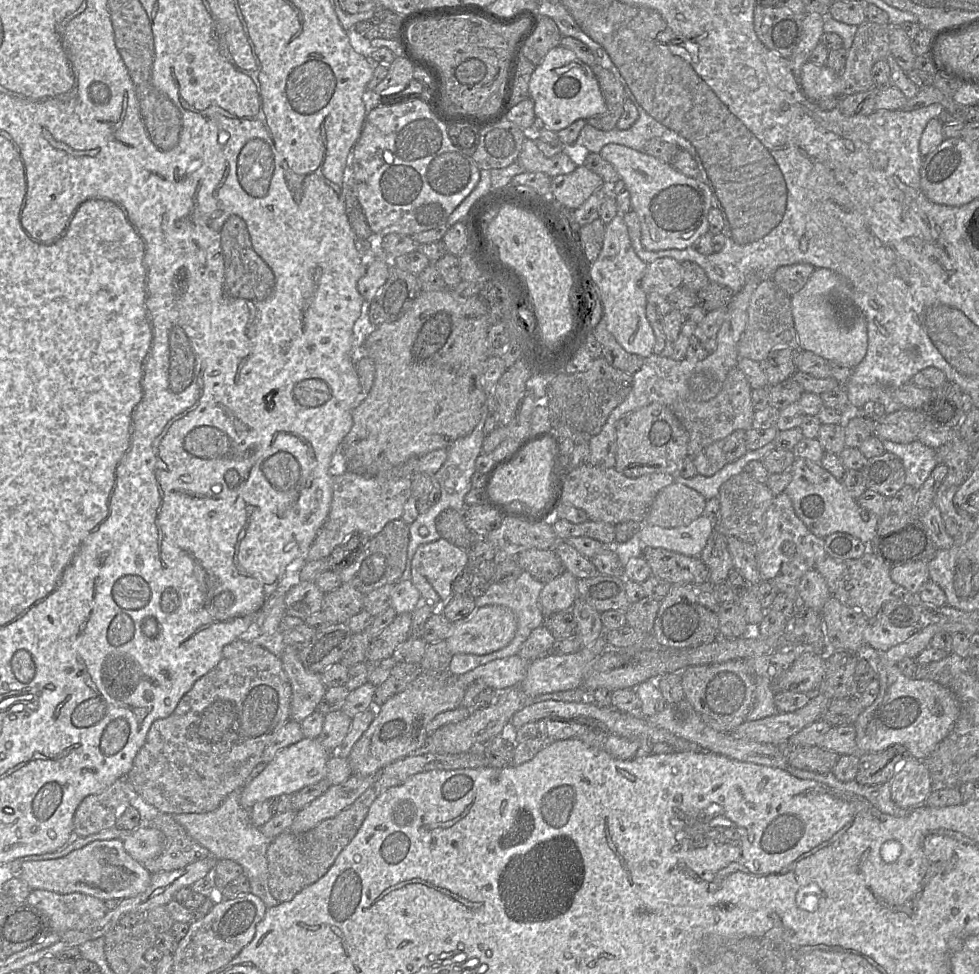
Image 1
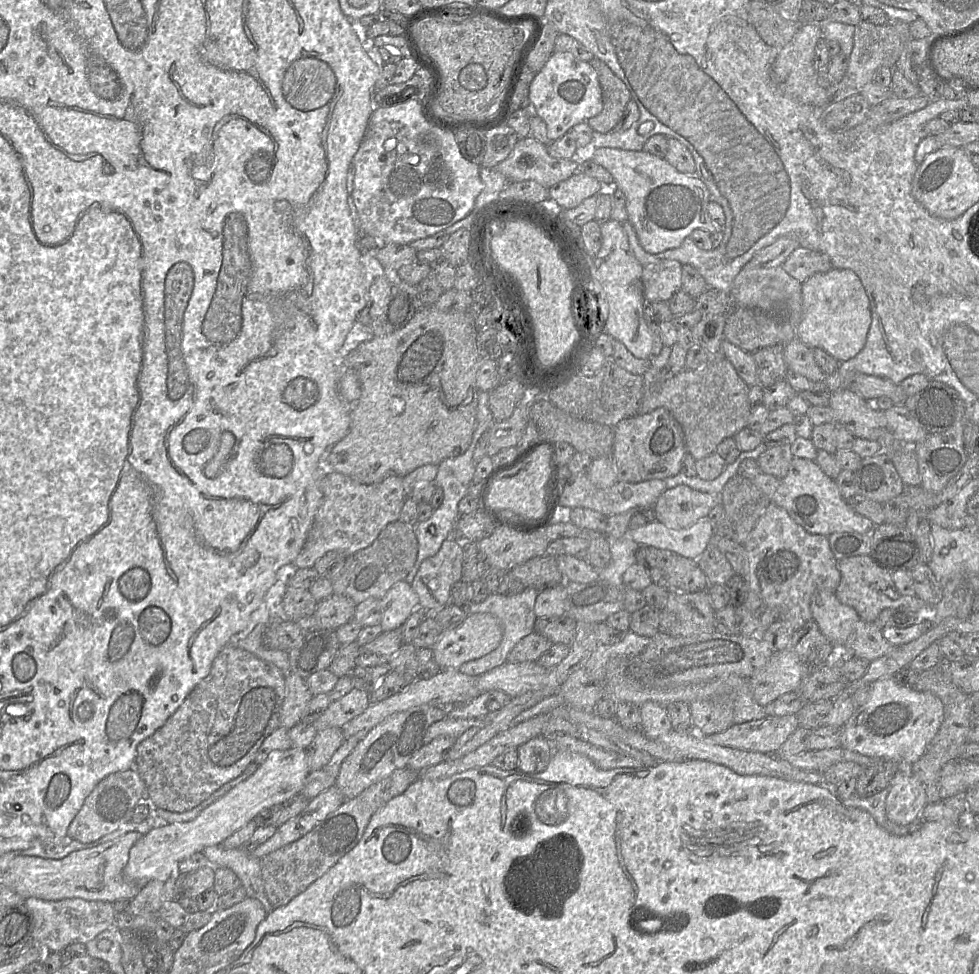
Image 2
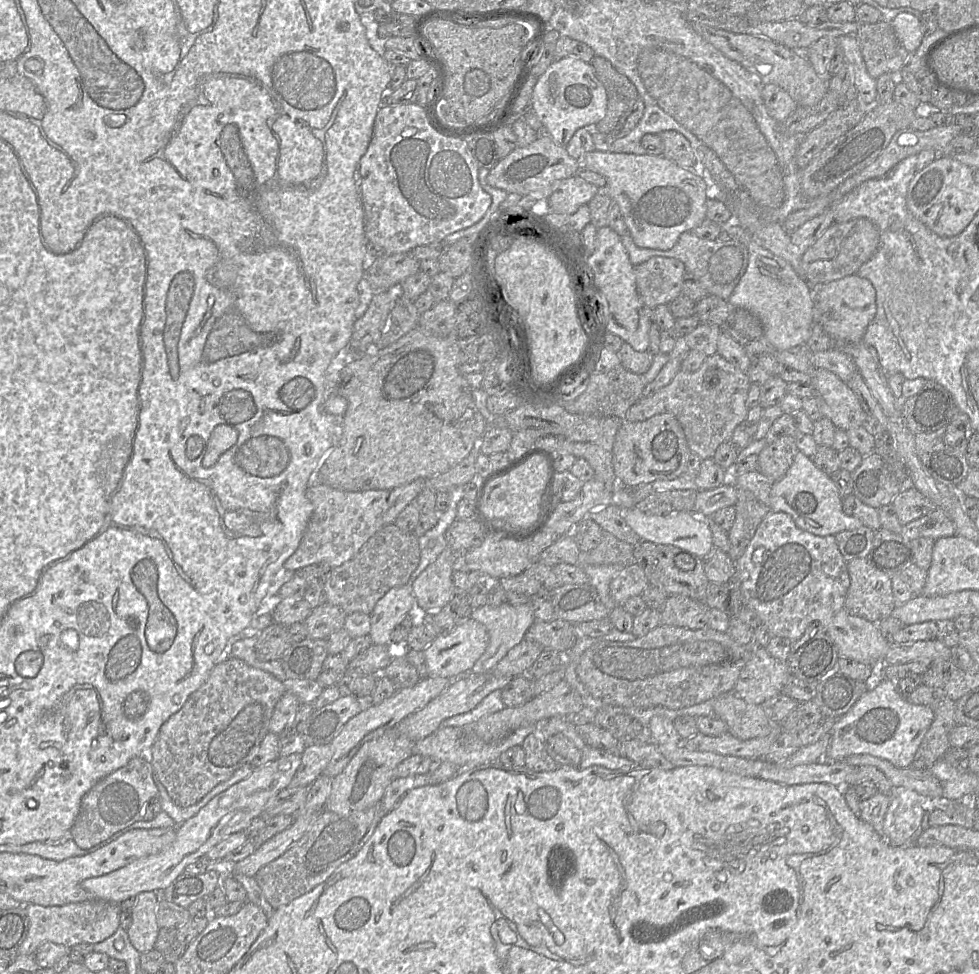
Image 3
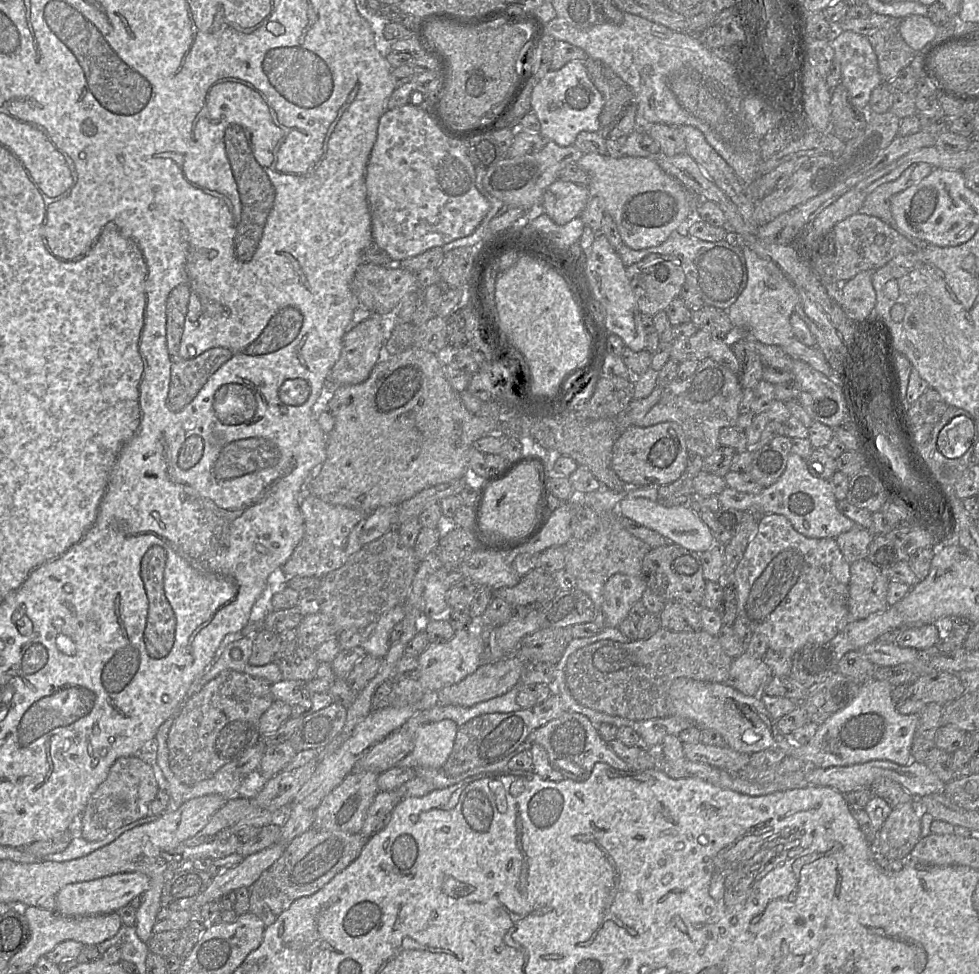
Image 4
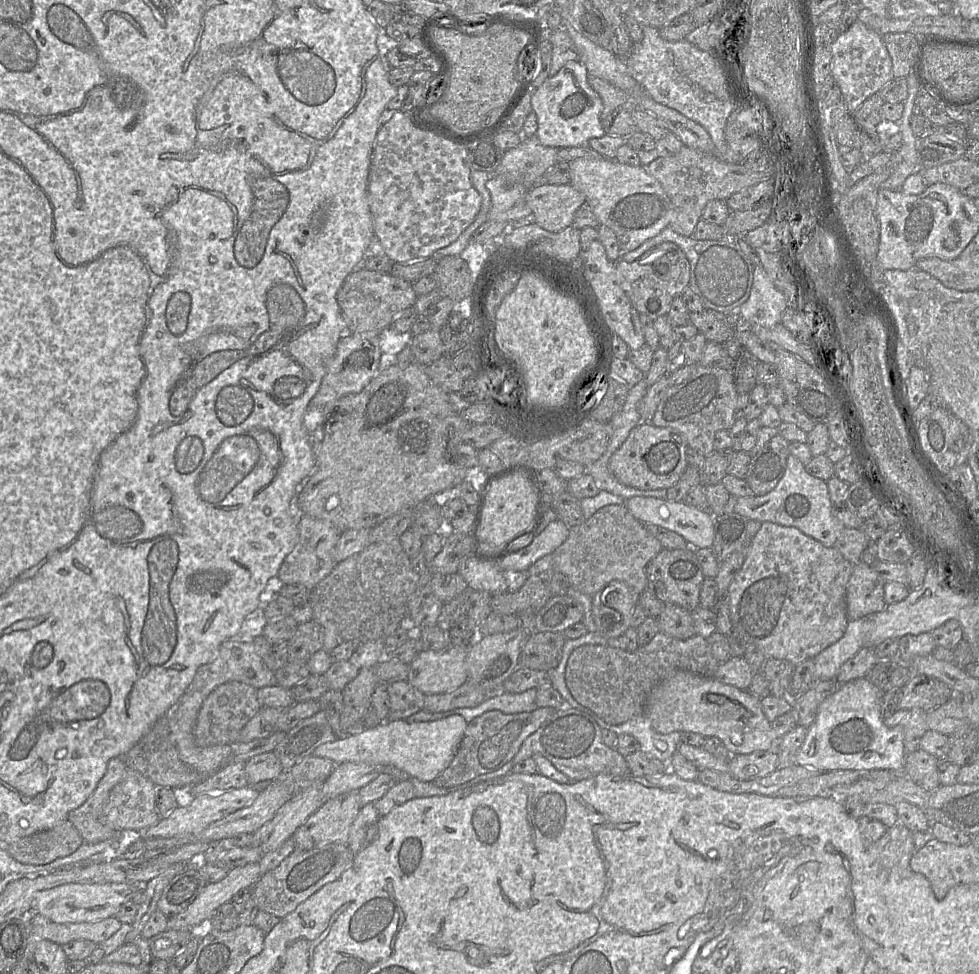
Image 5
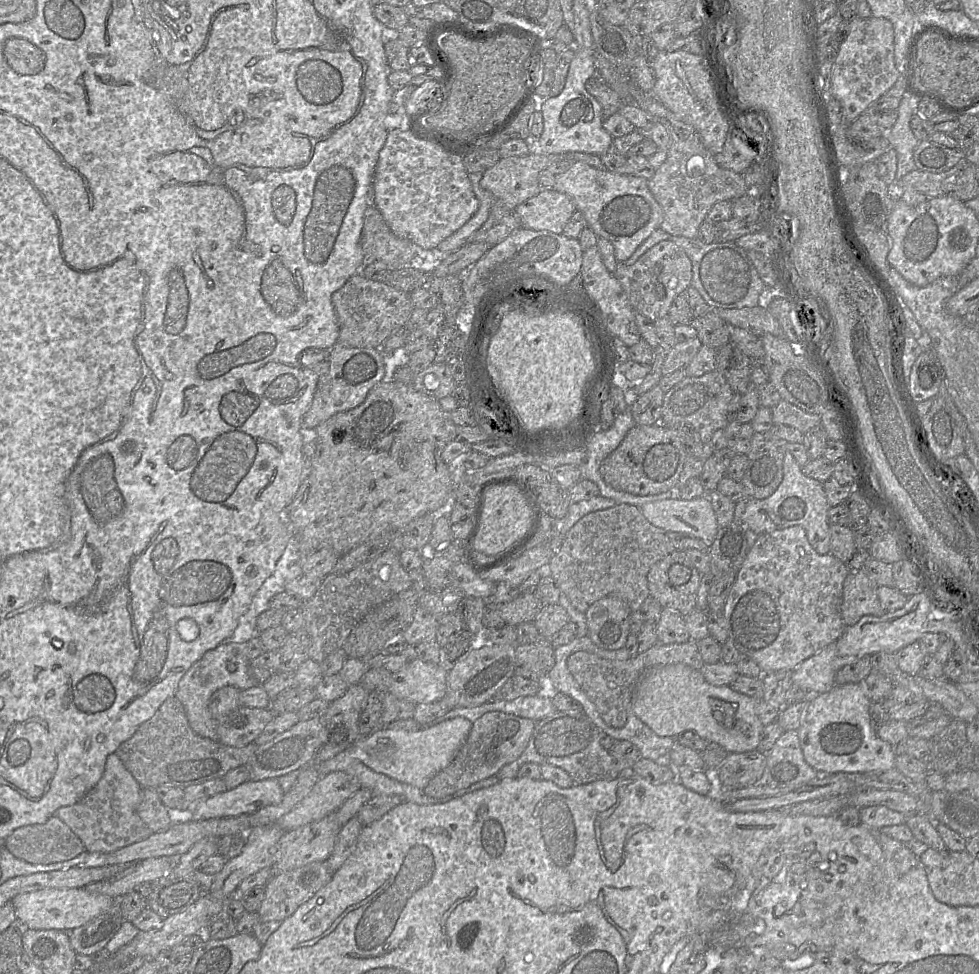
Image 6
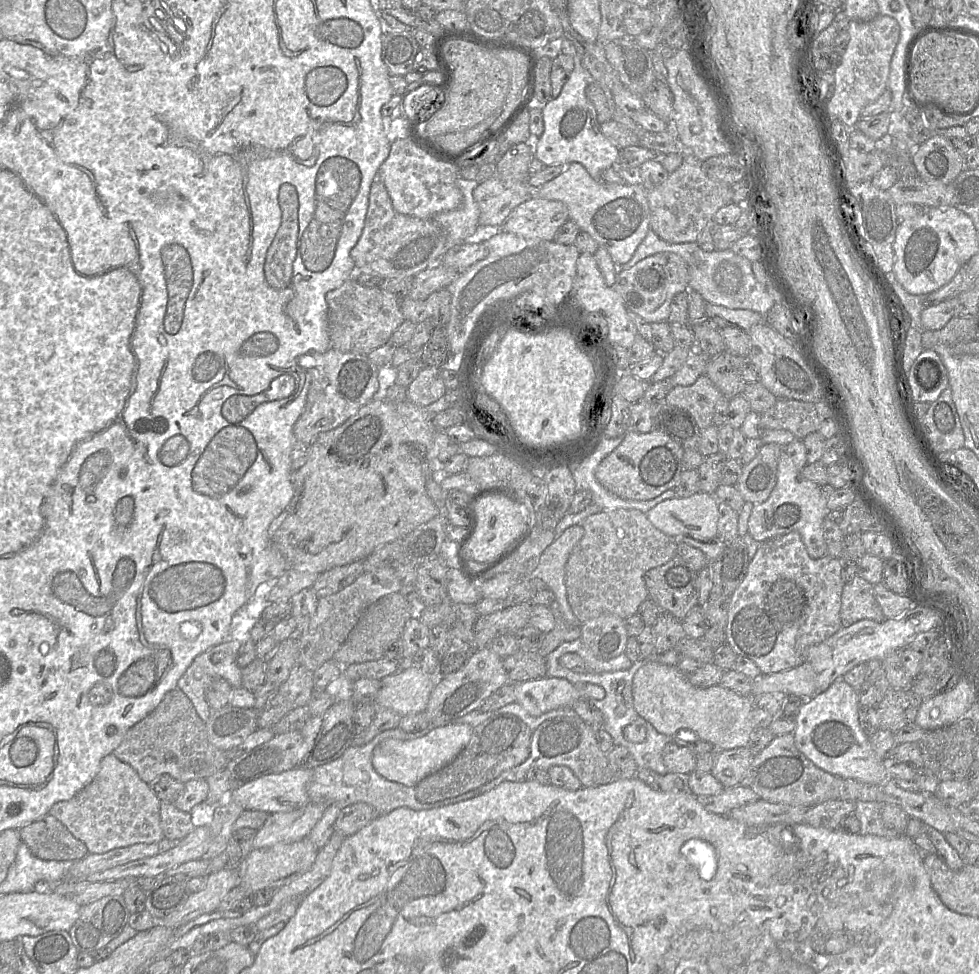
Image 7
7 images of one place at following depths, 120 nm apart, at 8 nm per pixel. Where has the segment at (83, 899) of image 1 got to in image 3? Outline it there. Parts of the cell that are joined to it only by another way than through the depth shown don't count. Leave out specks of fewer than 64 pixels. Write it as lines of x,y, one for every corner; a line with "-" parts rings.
89,900
62,906
22,905
29,918
29,930
19,948
18,955
28,955
42,944
50,942
68,948
82,943
97,944
104,941
120,927
118,904
101,900

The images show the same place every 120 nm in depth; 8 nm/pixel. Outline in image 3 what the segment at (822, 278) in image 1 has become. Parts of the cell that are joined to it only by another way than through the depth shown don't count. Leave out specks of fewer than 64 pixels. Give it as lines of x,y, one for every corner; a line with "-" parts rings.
852,274
813,288
814,323
819,324
835,344
860,342
876,314
876,293
871,282

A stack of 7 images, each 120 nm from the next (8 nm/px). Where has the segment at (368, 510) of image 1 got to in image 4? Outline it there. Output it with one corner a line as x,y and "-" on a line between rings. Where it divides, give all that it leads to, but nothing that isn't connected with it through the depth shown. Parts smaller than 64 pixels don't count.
311,493
302,495
300,510
305,523
305,532
291,557
282,566
289,578
306,576
322,579
342,567
363,547
360,534
369,514
341,505
328,504

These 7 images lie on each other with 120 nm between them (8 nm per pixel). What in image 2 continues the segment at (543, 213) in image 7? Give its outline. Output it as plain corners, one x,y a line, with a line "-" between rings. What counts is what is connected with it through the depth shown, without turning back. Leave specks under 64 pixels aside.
577,171
570,178
549,188
549,197
559,208
568,210
579,206
585,199
599,195
603,185
595,178

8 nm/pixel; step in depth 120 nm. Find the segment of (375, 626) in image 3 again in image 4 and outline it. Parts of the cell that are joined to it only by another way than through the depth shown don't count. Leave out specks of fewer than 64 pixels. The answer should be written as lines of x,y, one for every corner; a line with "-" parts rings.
398,605
362,631
360,646
367,655
384,659
390,649
390,633
396,624
403,621
404,616
405,605

